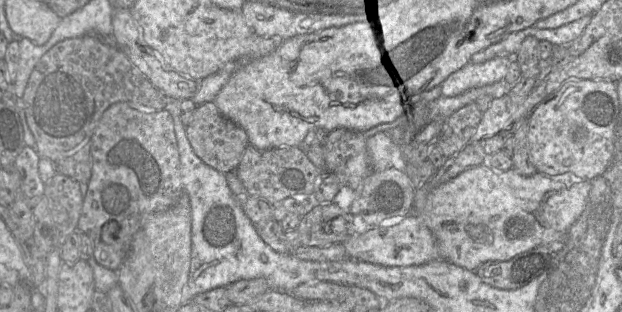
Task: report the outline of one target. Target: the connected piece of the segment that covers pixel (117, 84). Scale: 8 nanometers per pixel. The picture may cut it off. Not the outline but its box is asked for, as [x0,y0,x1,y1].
[21,35,167,183]

